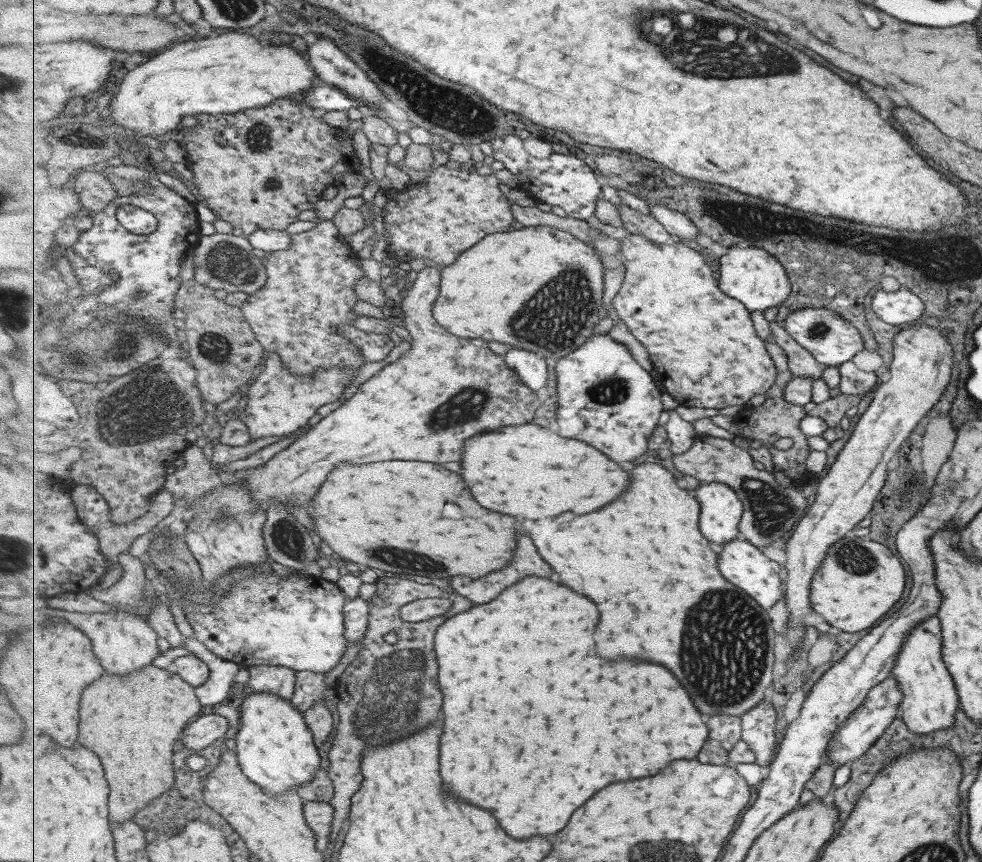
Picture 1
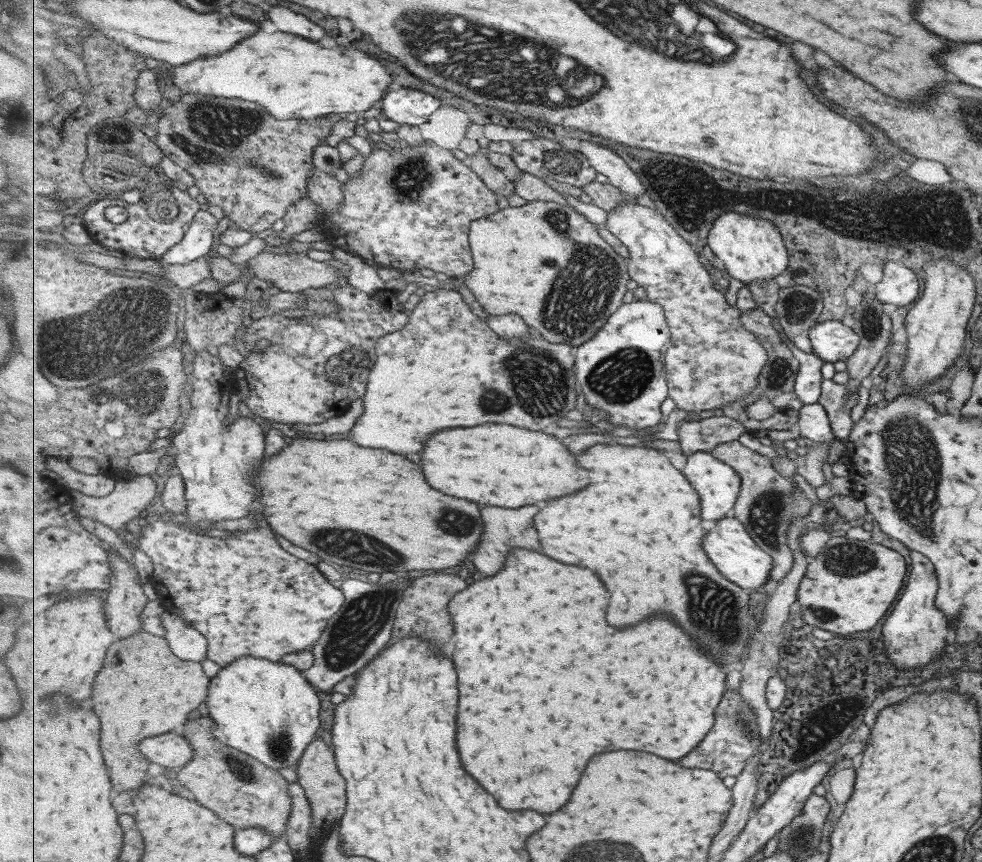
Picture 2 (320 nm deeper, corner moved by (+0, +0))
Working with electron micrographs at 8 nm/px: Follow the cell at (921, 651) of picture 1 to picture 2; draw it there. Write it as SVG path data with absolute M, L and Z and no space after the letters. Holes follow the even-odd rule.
M910 551L909 556L911 570L907 576L907 586L903 588L893 610L885 618L880 640L886 647L887 660L895 668L911 670L911 668L917 668L935 660L935 657L939 659L938 653L943 648L943 639L951 634L951 630L947 629L944 612L933 604L938 589L938 580L932 562L917 551Z

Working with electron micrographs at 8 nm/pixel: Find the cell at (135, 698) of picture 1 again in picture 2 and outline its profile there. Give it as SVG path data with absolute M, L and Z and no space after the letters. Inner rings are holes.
M141 629L135 635L117 640L115 648L111 648L107 656L107 668L99 674L99 684L95 684L95 712L99 710L99 718L103 720L103 756L107 766L111 768L111 778L117 790L135 790L142 787L147 780L147 770L151 762L137 748L137 744L151 736L161 736L167 732L183 728L193 715L203 712L211 684L202 663L181 660L170 647L166 637L155 636Z

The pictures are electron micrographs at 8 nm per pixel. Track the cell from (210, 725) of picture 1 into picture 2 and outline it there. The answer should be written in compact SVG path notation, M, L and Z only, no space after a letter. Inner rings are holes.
M179 728L165 736L147 738L143 740L143 744L139 744L139 748L151 762L167 769L175 766L184 767L194 757L191 743L182 735Z

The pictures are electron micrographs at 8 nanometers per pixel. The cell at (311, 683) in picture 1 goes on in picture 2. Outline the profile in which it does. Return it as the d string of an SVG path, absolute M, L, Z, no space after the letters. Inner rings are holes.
M400 574L395 582L379 586L378 583L344 578L340 588L346 596L346 603L342 610L330 618L330 623L318 643L311 648L314 652L314 665L305 671L305 675L315 688L323 692L333 690L336 684L365 668L390 644L399 602L404 595L404 589L414 580L416 578L411 578L409 574Z

